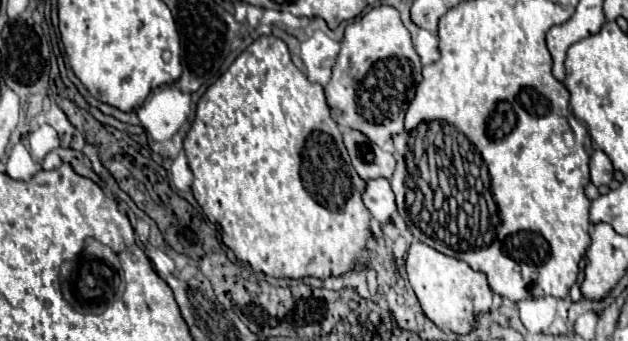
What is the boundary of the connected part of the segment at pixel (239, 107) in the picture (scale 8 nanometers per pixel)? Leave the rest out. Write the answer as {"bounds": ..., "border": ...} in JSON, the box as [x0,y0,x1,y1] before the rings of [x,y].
{"bounds":[184,36,370,278],"border":[[[260,36],[260,40],[252,42],[226,70],[220,80],[216,80],[206,94],[198,102],[196,118],[192,122],[190,132],[184,138],[184,152],[188,158],[188,166],[194,174],[192,182],[192,194],[204,214],[220,224],[222,230],[222,242],[234,252],[234,256],[240,262],[248,262],[254,270],[260,270],[268,276],[276,278],[304,278],[304,276],[316,276],[316,278],[328,278],[338,276],[354,268],[355,261],[362,251],[365,251],[368,238],[370,238],[370,214],[366,206],[362,204],[362,188],[364,180],[358,178],[356,170],[350,164],[346,146],[342,142],[342,134],[338,130],[338,124],[330,118],[330,108],[326,104],[324,88],[318,83],[308,82],[308,78],[292,64],[288,46],[284,40],[276,36]]]}

